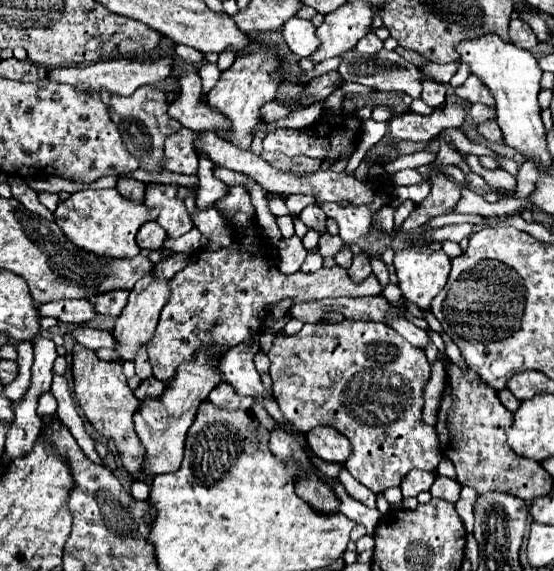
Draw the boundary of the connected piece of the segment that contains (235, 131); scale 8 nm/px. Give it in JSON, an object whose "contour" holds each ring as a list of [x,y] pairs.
{"contour":[[[255,52],[249,56],[239,56],[229,70],[225,70],[217,82],[217,86],[209,92],[207,104],[221,112],[229,122],[229,130],[215,130],[215,134],[223,140],[233,142],[241,150],[249,150],[253,140],[253,130],[261,122],[261,106],[271,102],[279,88],[279,78],[273,74],[275,70],[275,56],[269,52]]]}

